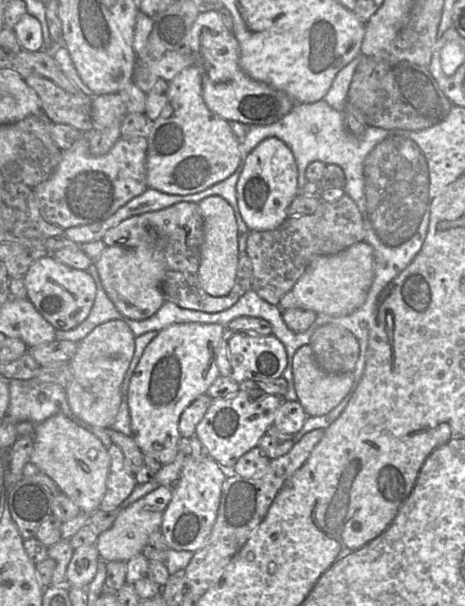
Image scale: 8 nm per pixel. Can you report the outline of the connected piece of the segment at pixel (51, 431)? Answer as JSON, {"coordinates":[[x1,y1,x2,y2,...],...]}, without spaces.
{"coordinates":[[58,414,35,425,29,463,49,476,80,512,91,514,99,508,106,492,111,458,102,441,73,420]]}

